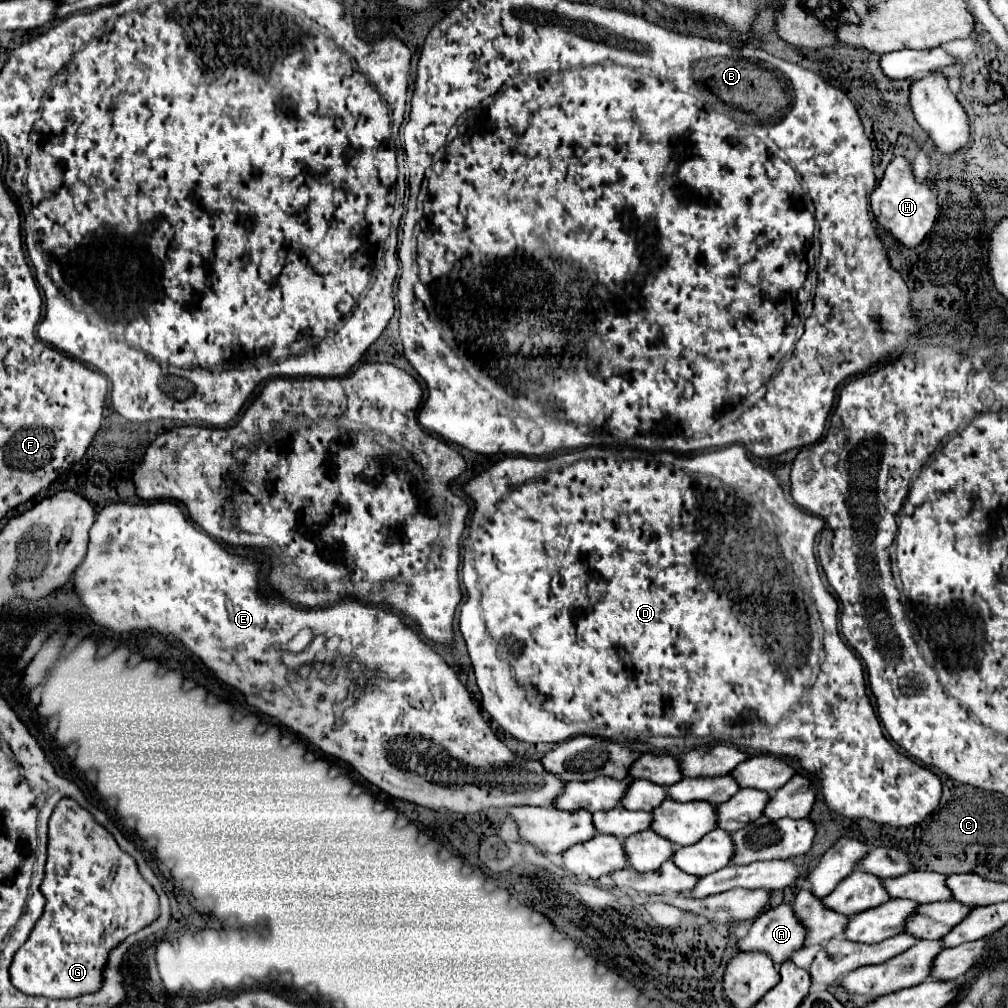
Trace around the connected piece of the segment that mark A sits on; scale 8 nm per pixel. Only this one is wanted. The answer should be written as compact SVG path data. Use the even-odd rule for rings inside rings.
M784 902L760 914L750 932L738 940L738 948L744 952L766 952L774 964L780 966L784 960L790 960L796 950L804 948L806 934L808 930L796 916L792 904Z

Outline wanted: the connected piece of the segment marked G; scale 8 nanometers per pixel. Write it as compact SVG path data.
M62 798L48 822L48 858L40 892L46 898L44 914L32 928L28 940L14 954L10 966L12 984L30 996L50 999L70 999L100 989L102 968L114 946L128 934L148 926L158 916L158 896L152 886L140 876L130 854L122 852L114 836L92 820L92 814L80 808L72 798Z

